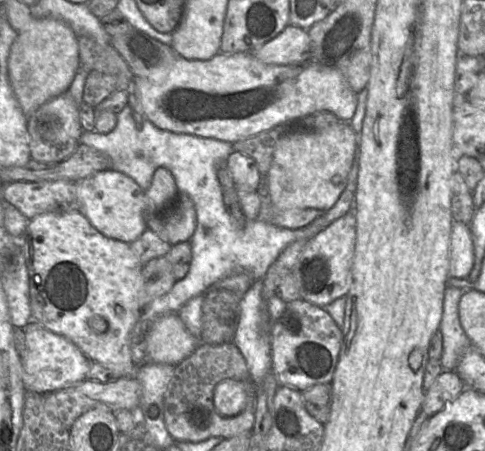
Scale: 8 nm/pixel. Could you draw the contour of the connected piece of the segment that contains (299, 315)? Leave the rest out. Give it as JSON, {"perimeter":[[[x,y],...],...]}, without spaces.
{"perimeter":[[[303,299],[286,303],[281,316],[274,320],[270,328],[271,367],[279,386],[287,386],[303,391],[316,384],[331,383],[338,362],[342,343],[342,332],[324,308]]]}

